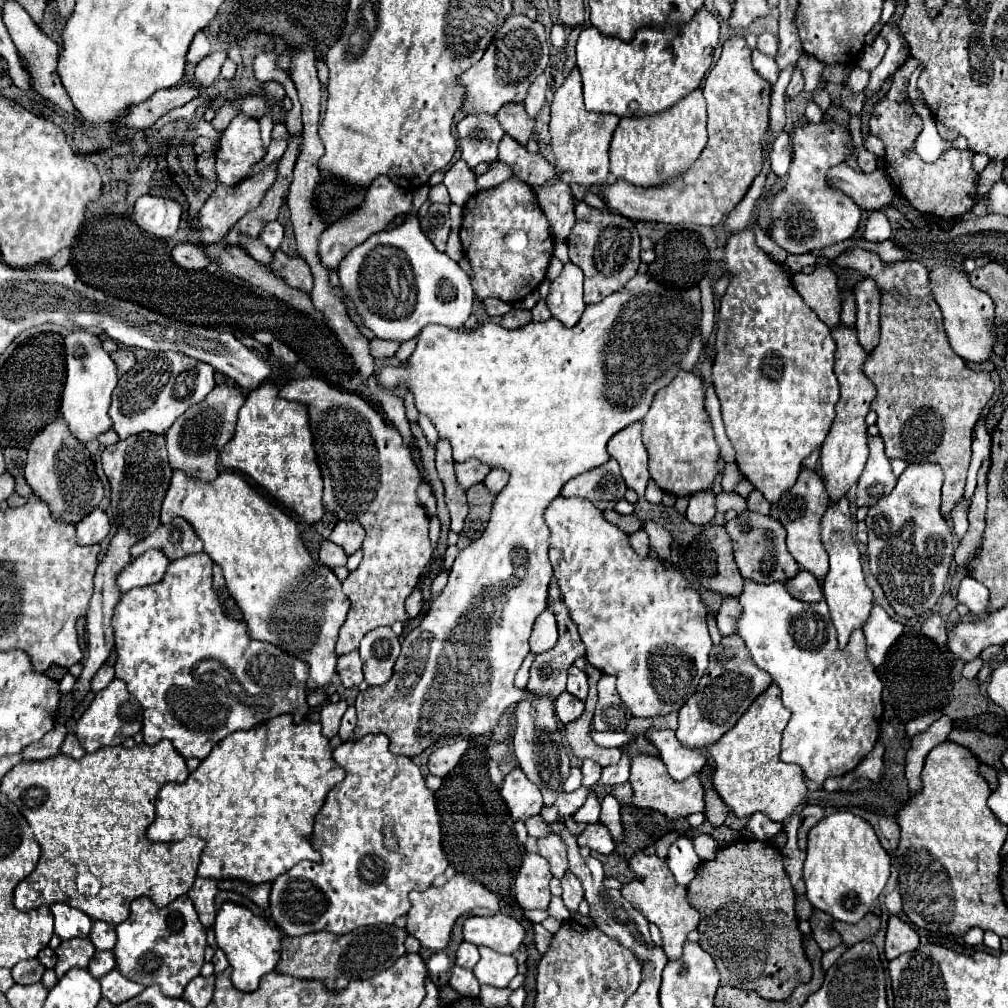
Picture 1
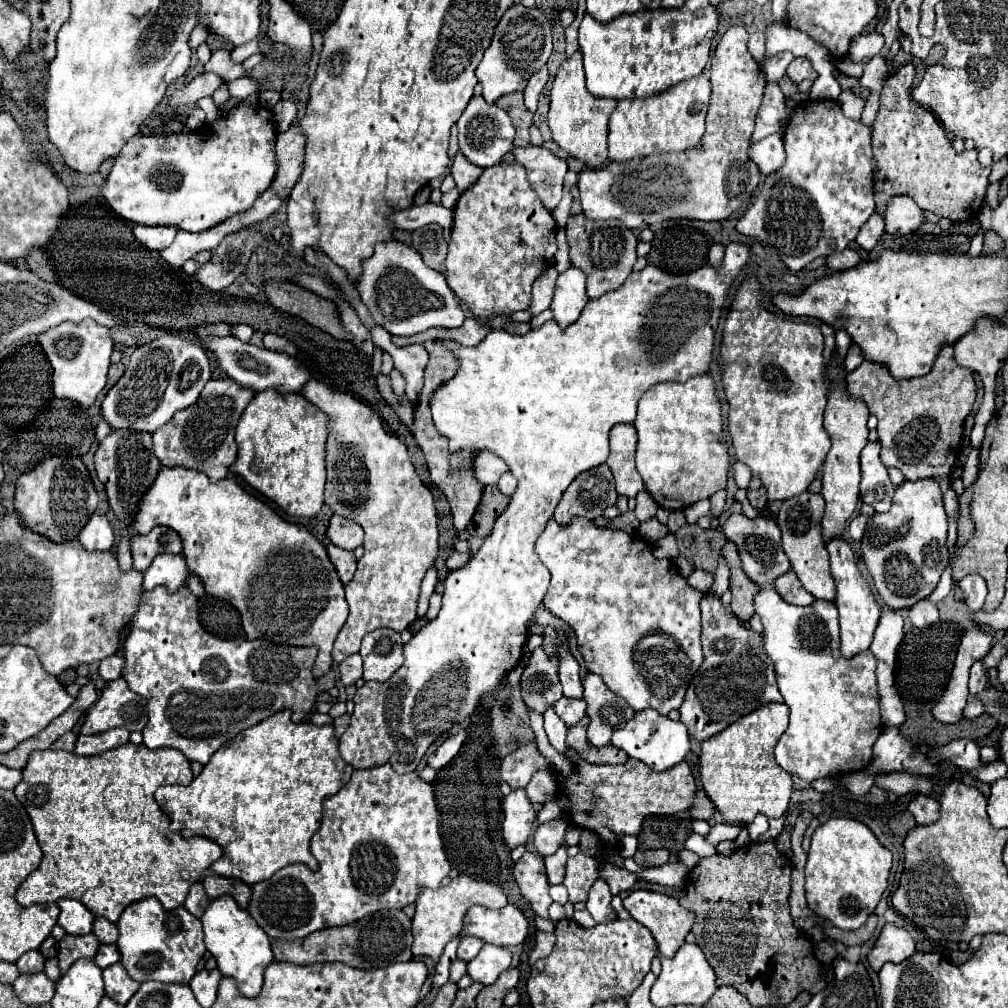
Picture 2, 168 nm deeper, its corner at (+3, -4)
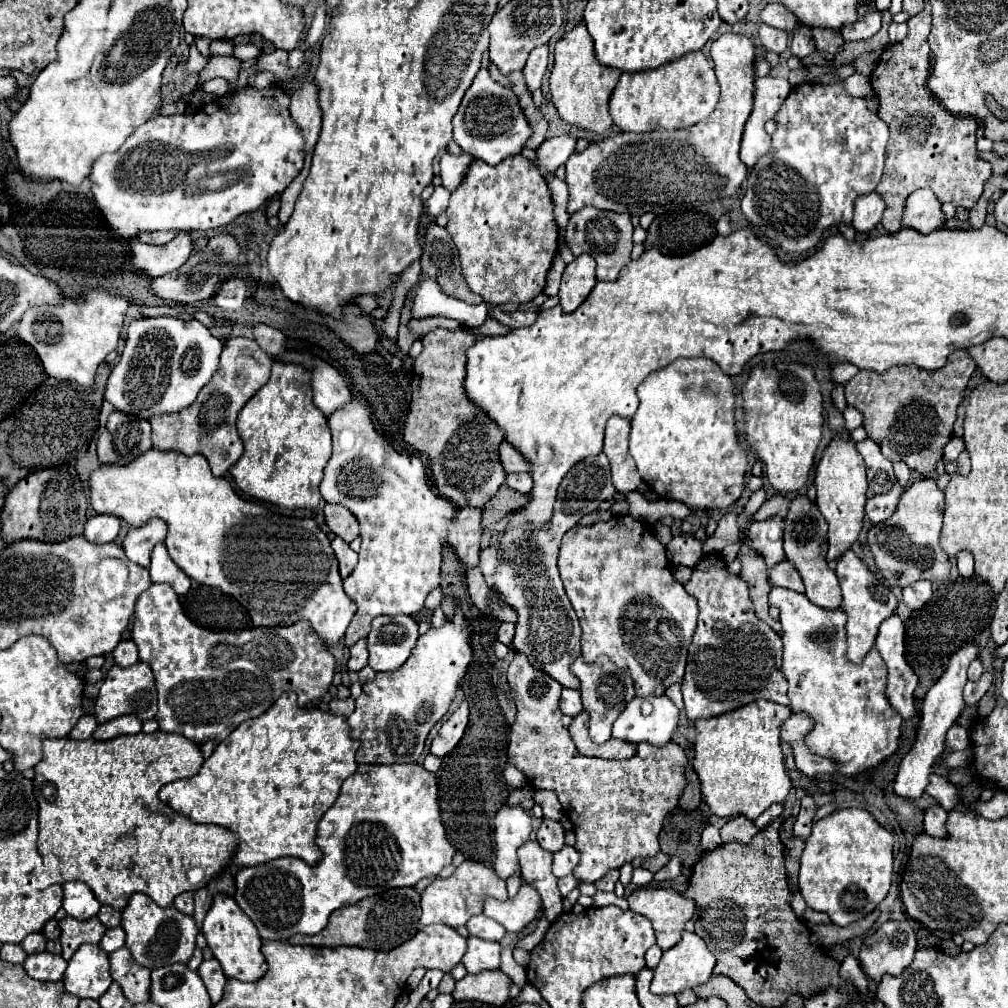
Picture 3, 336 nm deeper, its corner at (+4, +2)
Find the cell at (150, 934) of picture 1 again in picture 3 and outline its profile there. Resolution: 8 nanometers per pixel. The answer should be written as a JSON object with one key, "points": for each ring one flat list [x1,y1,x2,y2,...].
{"points":[[133,893,129,905,123,909,121,927,127,933,125,945,135,955,135,961,147,969,159,969,163,965,173,963,187,963,195,949,195,935,199,933,195,929,195,921,189,915,183,915,173,905,159,907,145,893]]}

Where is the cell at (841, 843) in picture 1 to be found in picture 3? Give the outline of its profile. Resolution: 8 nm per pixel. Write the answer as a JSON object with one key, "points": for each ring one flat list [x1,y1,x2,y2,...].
{"points":[[841,809,813,825,813,831,807,839,807,845,801,855,799,869,799,893,807,905,815,911,823,911,831,917,835,925,849,925,871,913,889,893,893,877,893,837,881,827,873,815,865,809]]}

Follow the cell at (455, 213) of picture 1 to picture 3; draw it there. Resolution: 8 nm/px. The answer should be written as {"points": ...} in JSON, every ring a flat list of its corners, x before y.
{"points":[[441,185,441,187,435,187,435,193,433,193,431,199,425,203,425,213,427,213,427,215,433,215,433,217,445,213,445,209,447,209,447,205,449,205,449,197,451,197,451,193,449,193,443,185]]}

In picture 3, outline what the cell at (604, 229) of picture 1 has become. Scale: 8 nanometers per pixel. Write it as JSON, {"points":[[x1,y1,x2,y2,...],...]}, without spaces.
{"points":[[583,207,581,211,573,213,567,225,567,245,573,255,589,253,597,261,597,279,599,281,615,281,619,271,631,261,631,241,633,225,627,213,613,213,613,211,599,211,595,207]]}

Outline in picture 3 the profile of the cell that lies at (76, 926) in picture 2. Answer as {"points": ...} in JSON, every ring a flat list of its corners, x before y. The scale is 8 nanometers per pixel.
{"points":[[69,881,63,885,63,889,63,909,67,911,67,915,75,919,91,919,97,915,101,903,85,883]]}

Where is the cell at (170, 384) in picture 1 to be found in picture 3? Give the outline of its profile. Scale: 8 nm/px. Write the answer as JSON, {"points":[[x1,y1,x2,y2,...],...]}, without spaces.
{"points":[[153,317,153,319,131,321,127,327,127,341,121,359,113,367,107,379,105,399,113,403,115,409,143,419,151,419,153,415,161,415,161,413,179,411,191,405,197,399,201,387,207,385,207,381,213,377,213,373,219,367,221,349,223,343,217,337,213,337,211,331,199,321,183,321,179,317]]}

